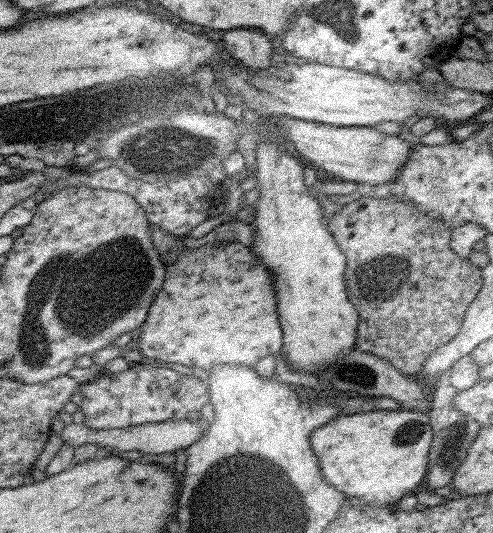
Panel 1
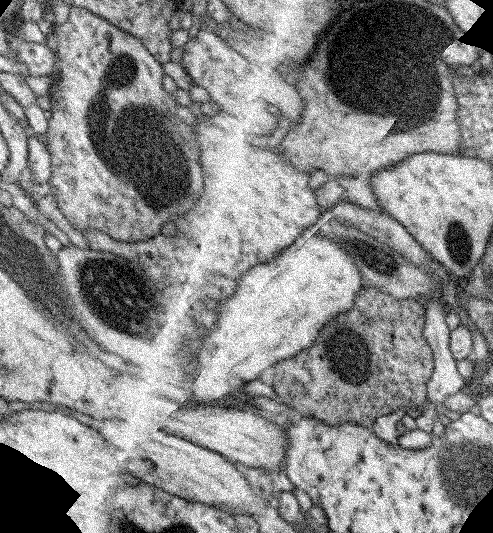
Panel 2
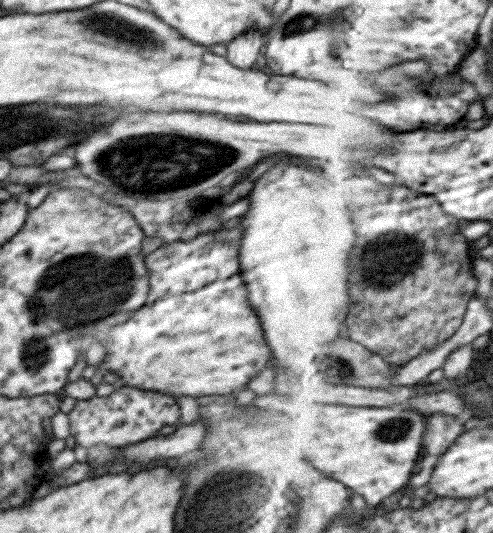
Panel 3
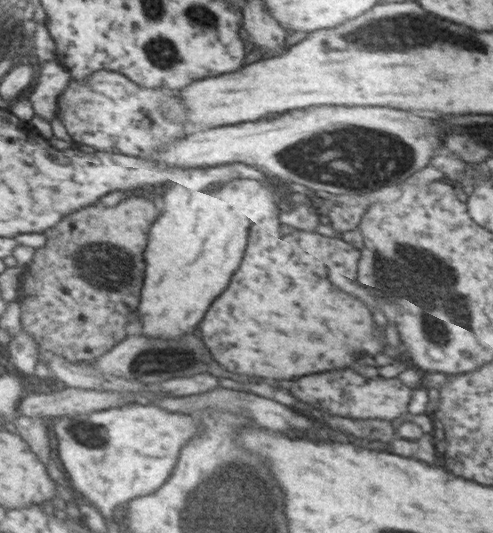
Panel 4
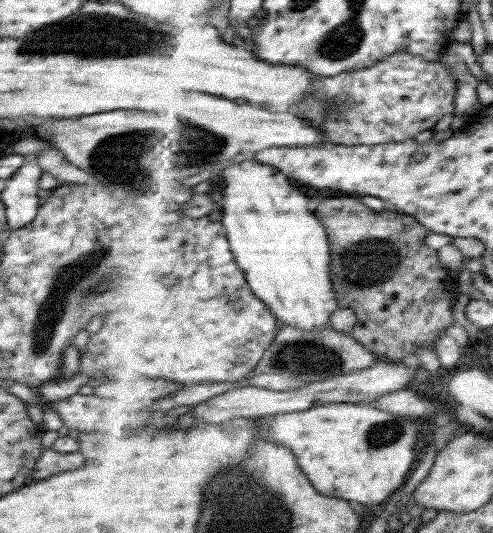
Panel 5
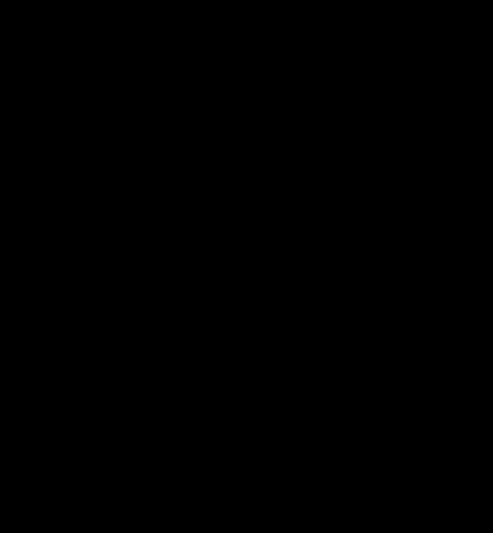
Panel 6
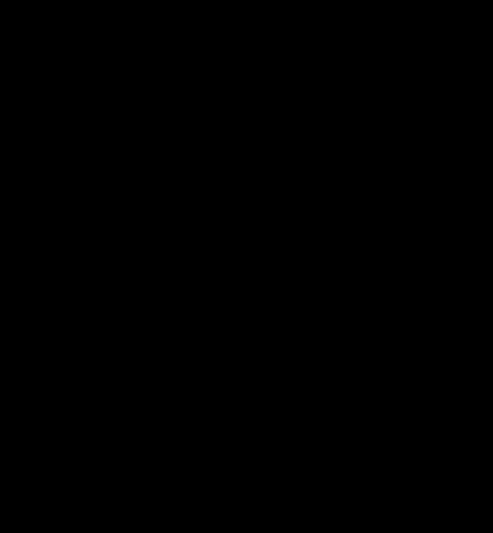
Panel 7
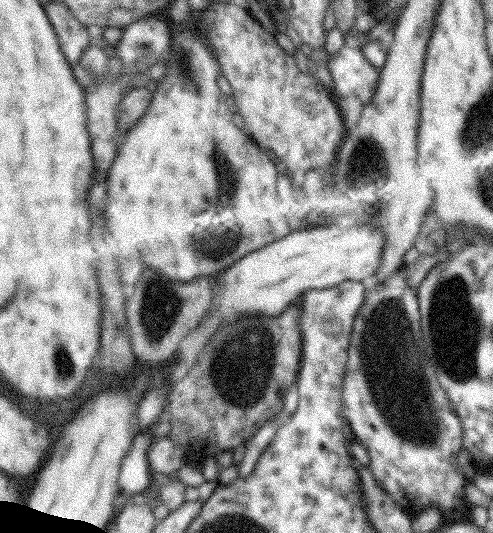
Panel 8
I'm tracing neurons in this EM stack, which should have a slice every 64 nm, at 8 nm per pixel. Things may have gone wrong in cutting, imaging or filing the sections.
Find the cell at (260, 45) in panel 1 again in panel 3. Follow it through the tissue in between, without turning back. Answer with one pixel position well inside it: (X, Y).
(244, 51)

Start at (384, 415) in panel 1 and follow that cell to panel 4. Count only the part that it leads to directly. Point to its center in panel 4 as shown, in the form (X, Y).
(108, 456)

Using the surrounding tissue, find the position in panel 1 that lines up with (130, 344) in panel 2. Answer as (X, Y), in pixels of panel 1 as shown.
(196, 122)

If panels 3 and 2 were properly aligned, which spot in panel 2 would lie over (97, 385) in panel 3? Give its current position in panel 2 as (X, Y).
(191, 89)

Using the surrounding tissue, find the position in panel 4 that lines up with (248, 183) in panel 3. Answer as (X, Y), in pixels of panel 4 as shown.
(270, 191)

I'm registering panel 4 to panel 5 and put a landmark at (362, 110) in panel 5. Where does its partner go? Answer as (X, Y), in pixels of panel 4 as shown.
(147, 125)

